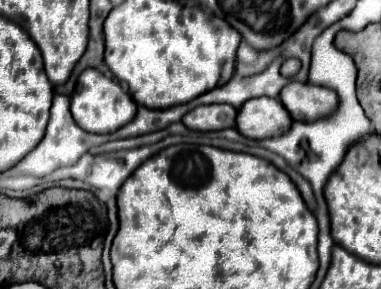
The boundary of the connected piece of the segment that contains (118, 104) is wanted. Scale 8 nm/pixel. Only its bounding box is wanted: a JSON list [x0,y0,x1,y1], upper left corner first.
[70,68,136,134]

